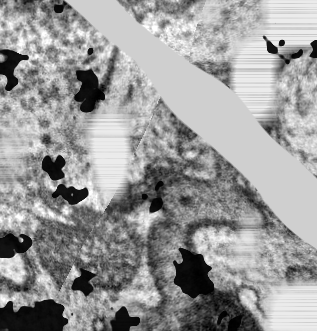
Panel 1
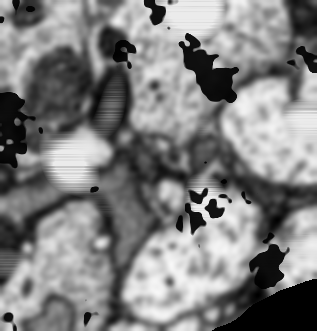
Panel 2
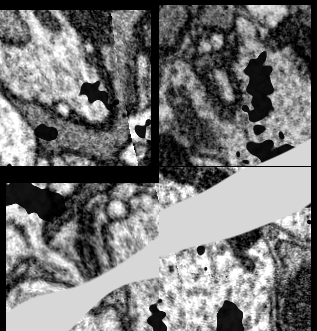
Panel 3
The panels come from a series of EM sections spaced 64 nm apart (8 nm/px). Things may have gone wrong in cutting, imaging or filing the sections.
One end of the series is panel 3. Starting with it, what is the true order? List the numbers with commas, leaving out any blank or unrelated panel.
3, 2, 1

